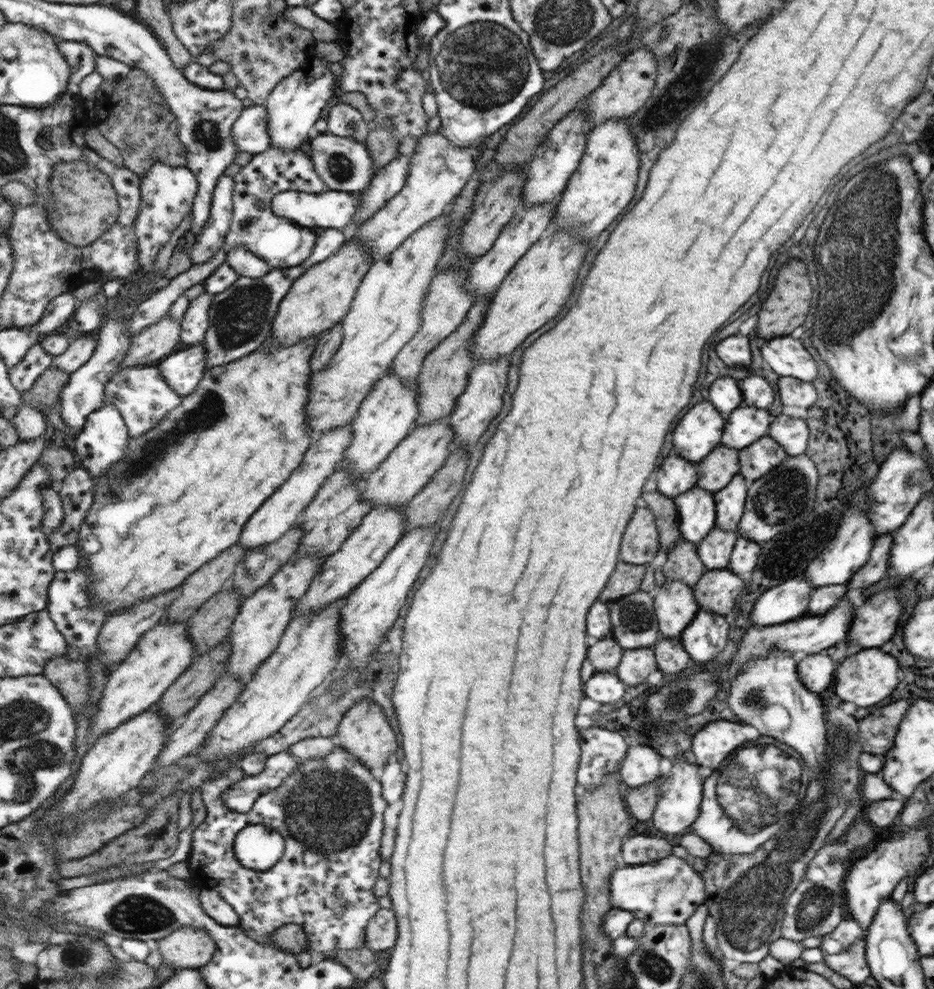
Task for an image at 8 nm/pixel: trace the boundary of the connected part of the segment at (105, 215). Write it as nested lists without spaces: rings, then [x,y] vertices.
[[[64,161],[53,168],[51,177],[54,206],[50,219],[57,236],[77,247],[90,246],[117,223],[121,210],[118,194],[111,177],[101,169],[87,161]]]

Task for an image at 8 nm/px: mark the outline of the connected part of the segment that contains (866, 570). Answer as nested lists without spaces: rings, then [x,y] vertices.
[[[881,534],[875,538],[869,551],[868,559],[865,564],[853,573],[850,581],[845,584],[846,592],[860,592],[875,584],[883,577],[887,576],[888,566],[888,552],[892,543],[890,534]]]

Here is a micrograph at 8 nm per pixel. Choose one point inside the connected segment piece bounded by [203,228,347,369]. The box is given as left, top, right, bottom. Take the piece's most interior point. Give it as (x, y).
(242, 318)

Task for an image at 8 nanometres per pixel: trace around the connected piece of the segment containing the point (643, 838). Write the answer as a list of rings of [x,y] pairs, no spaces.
[[[640,833],[625,840],[621,860],[629,866],[651,863],[665,858],[671,853],[671,847],[663,838]]]

